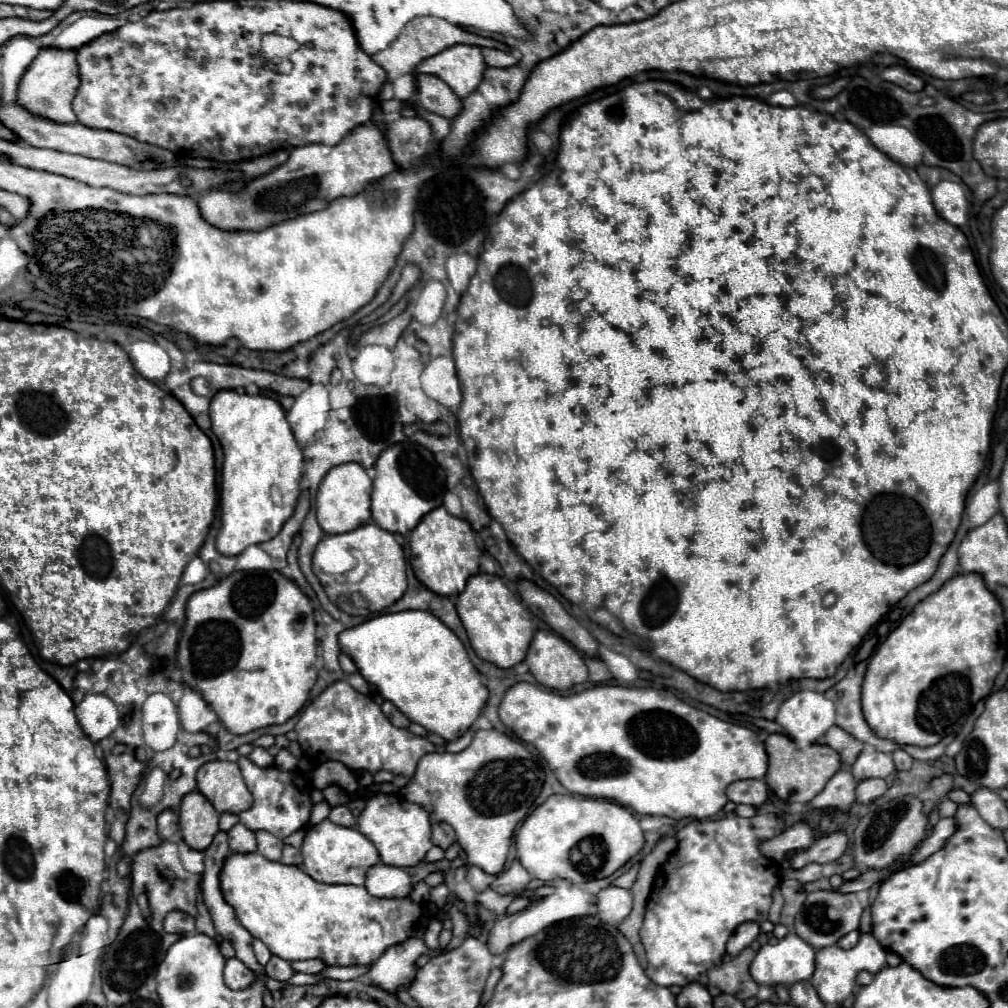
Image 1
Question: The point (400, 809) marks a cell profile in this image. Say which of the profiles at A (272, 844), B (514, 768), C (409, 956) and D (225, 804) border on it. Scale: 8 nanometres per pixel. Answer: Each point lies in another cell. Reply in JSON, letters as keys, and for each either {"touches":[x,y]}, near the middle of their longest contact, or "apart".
{"A":"apart","B":{"touches":[419,805]},"C":"apart","D":"apart"}

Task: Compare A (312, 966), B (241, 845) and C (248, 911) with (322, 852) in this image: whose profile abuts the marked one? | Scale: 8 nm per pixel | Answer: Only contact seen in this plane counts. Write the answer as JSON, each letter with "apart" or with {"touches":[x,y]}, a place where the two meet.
{"A":"apart","B":"apart","C":{"touches":[328,883]}}

